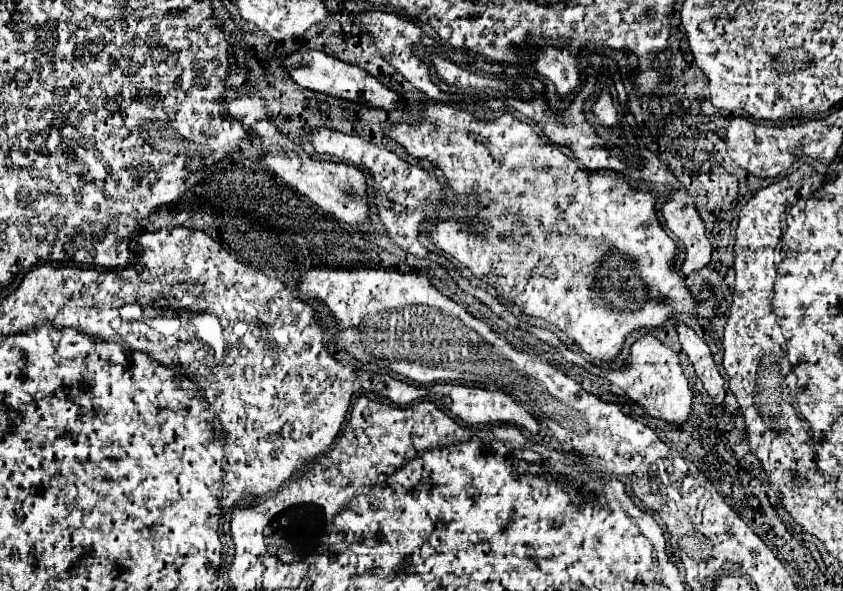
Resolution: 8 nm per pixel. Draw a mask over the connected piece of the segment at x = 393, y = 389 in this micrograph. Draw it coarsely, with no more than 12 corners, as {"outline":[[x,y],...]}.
{"outline":[[381,376],[383,394],[395,404],[424,398],[427,388]]}

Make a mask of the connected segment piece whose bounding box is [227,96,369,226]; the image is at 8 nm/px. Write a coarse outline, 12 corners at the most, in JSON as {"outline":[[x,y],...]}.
{"outline":[[257,96],[229,114],[263,140],[263,162],[327,214],[369,224],[365,174],[281,134]]}

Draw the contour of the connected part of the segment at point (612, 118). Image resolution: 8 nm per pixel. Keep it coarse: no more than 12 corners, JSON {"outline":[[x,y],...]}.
{"outline":[[603,90],[593,104],[601,124],[615,126],[617,112],[609,92]]}

